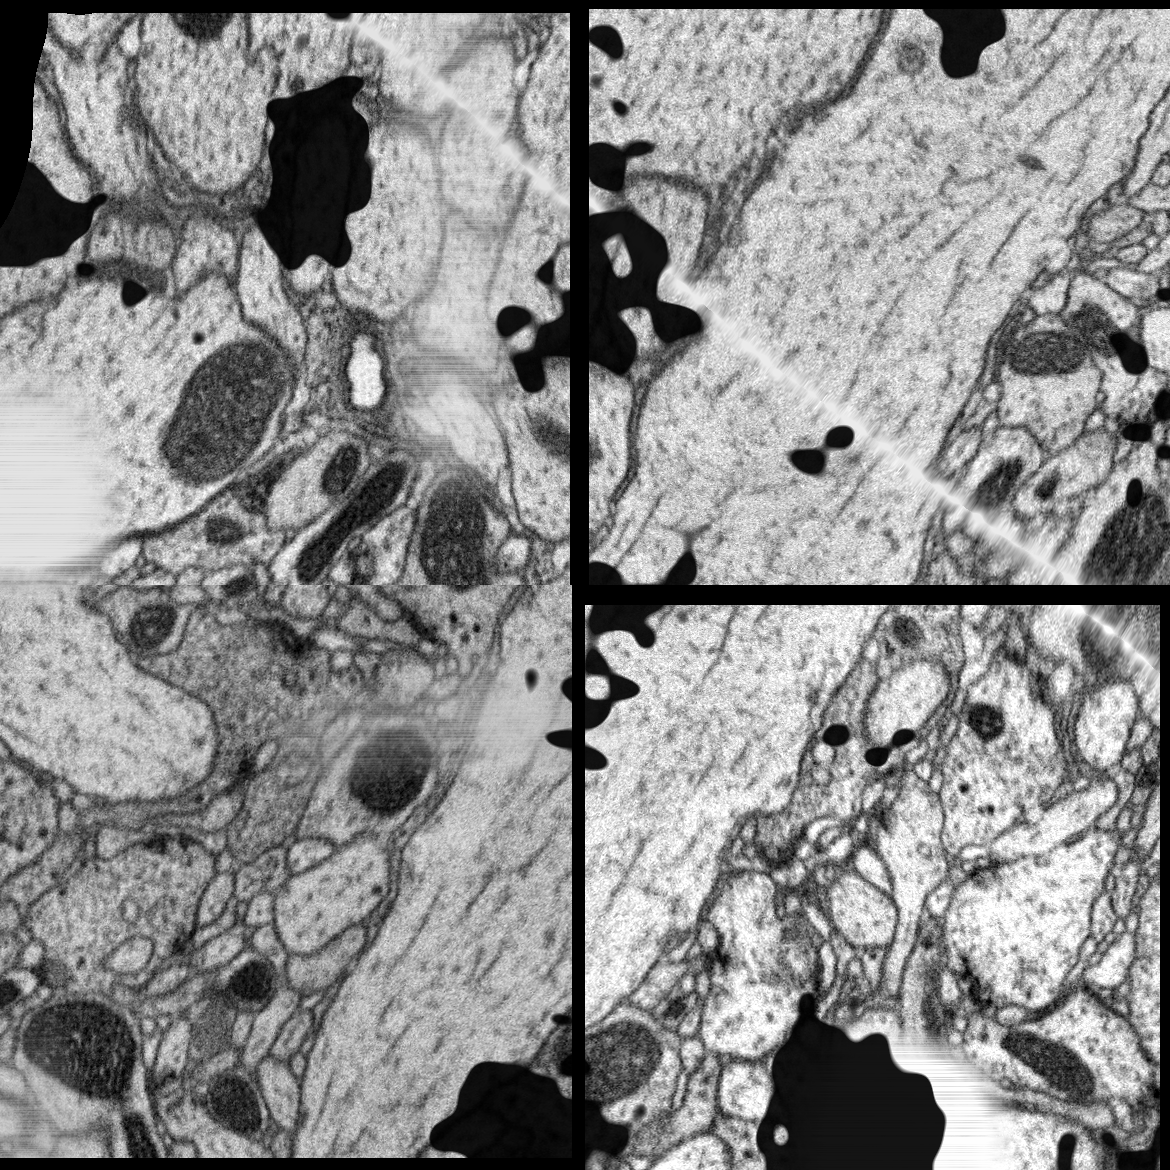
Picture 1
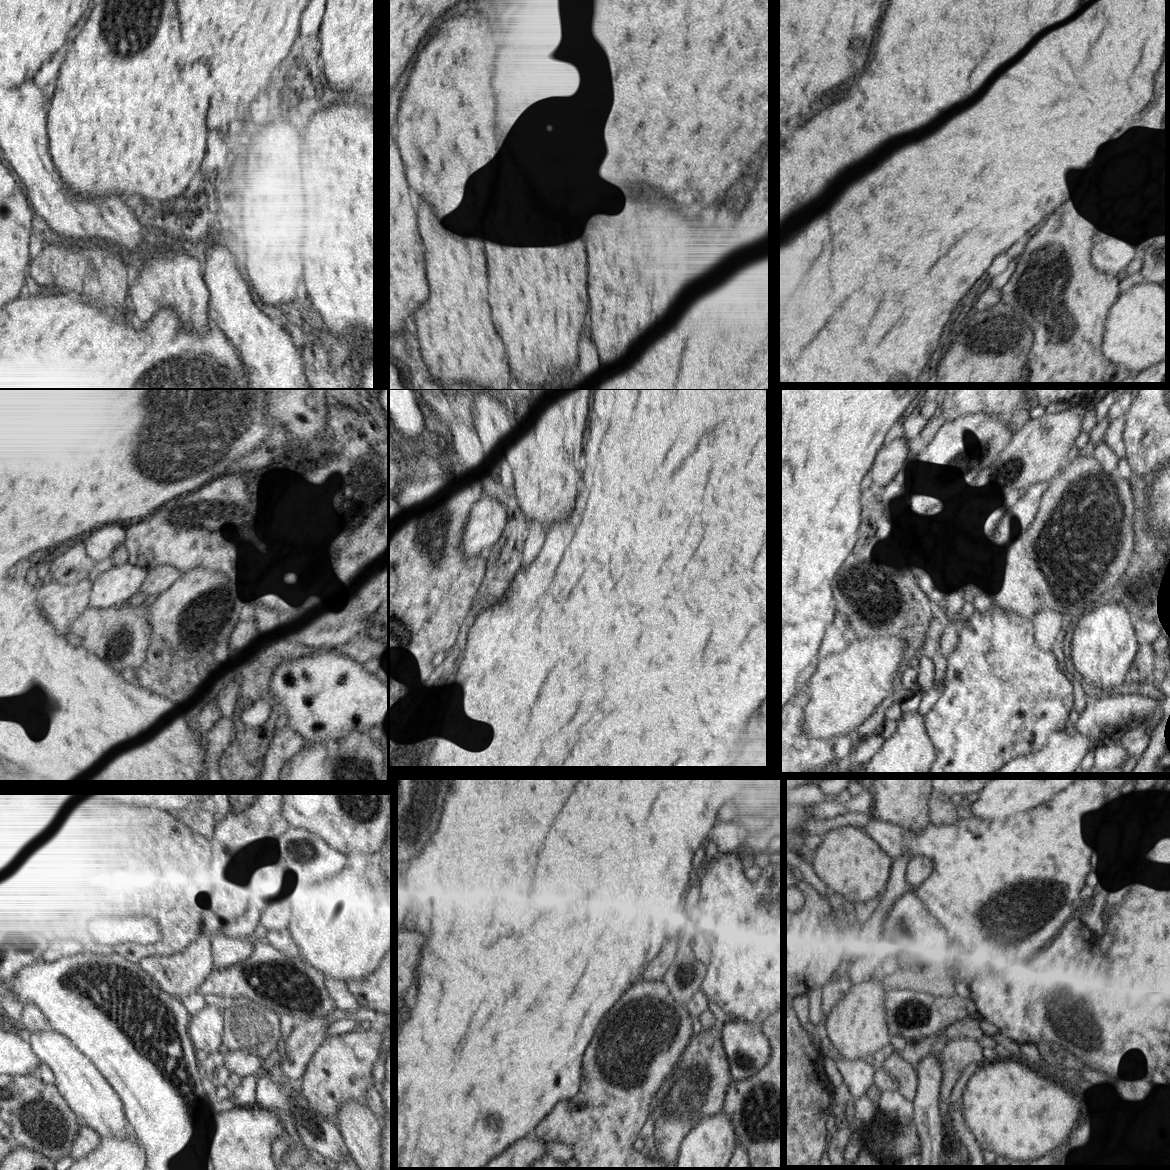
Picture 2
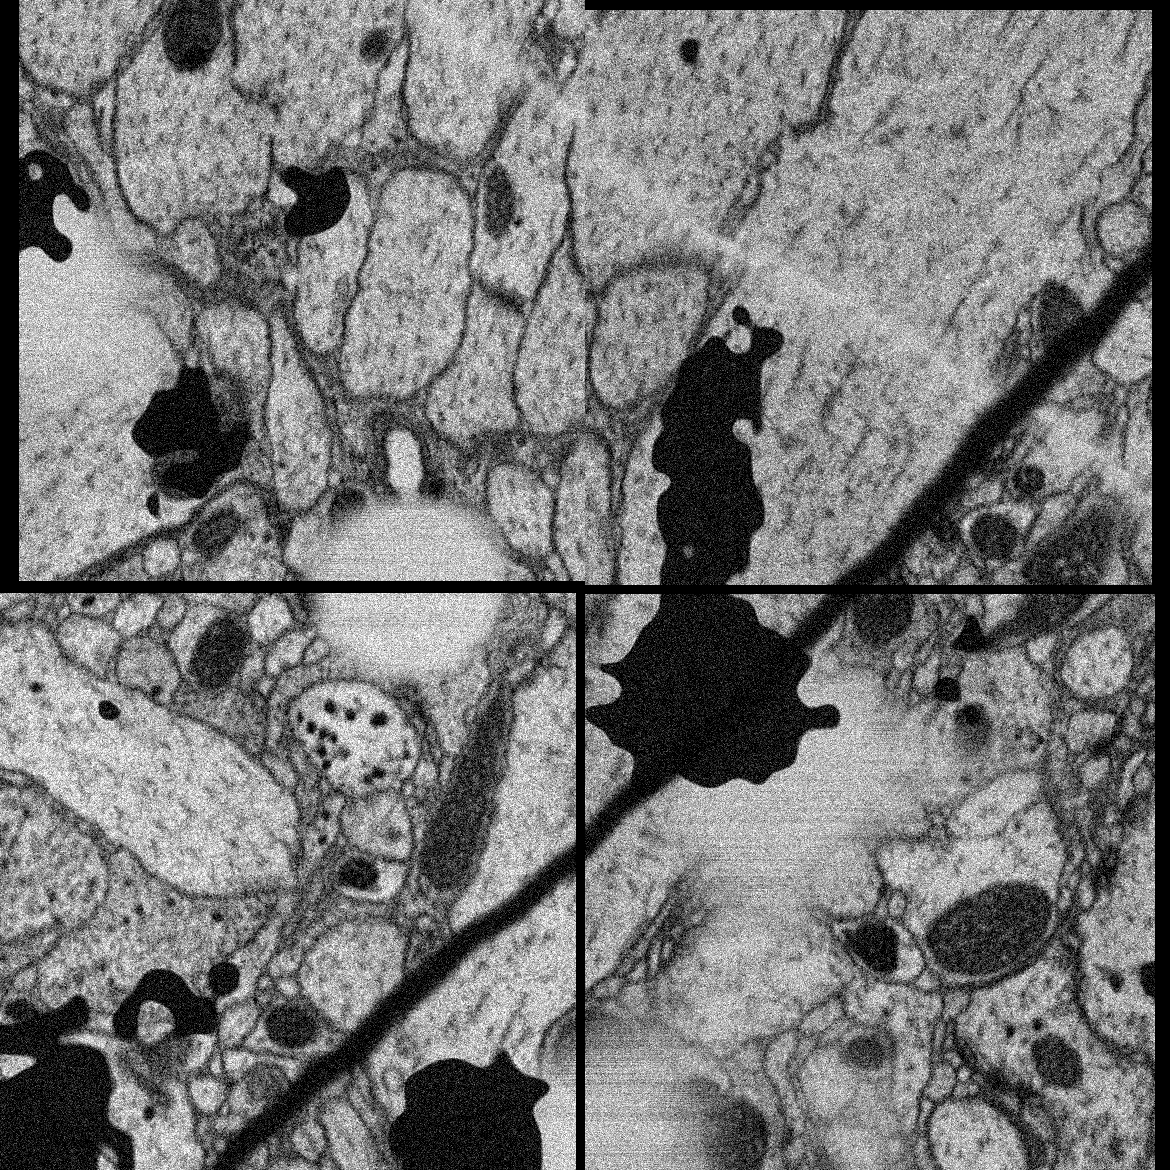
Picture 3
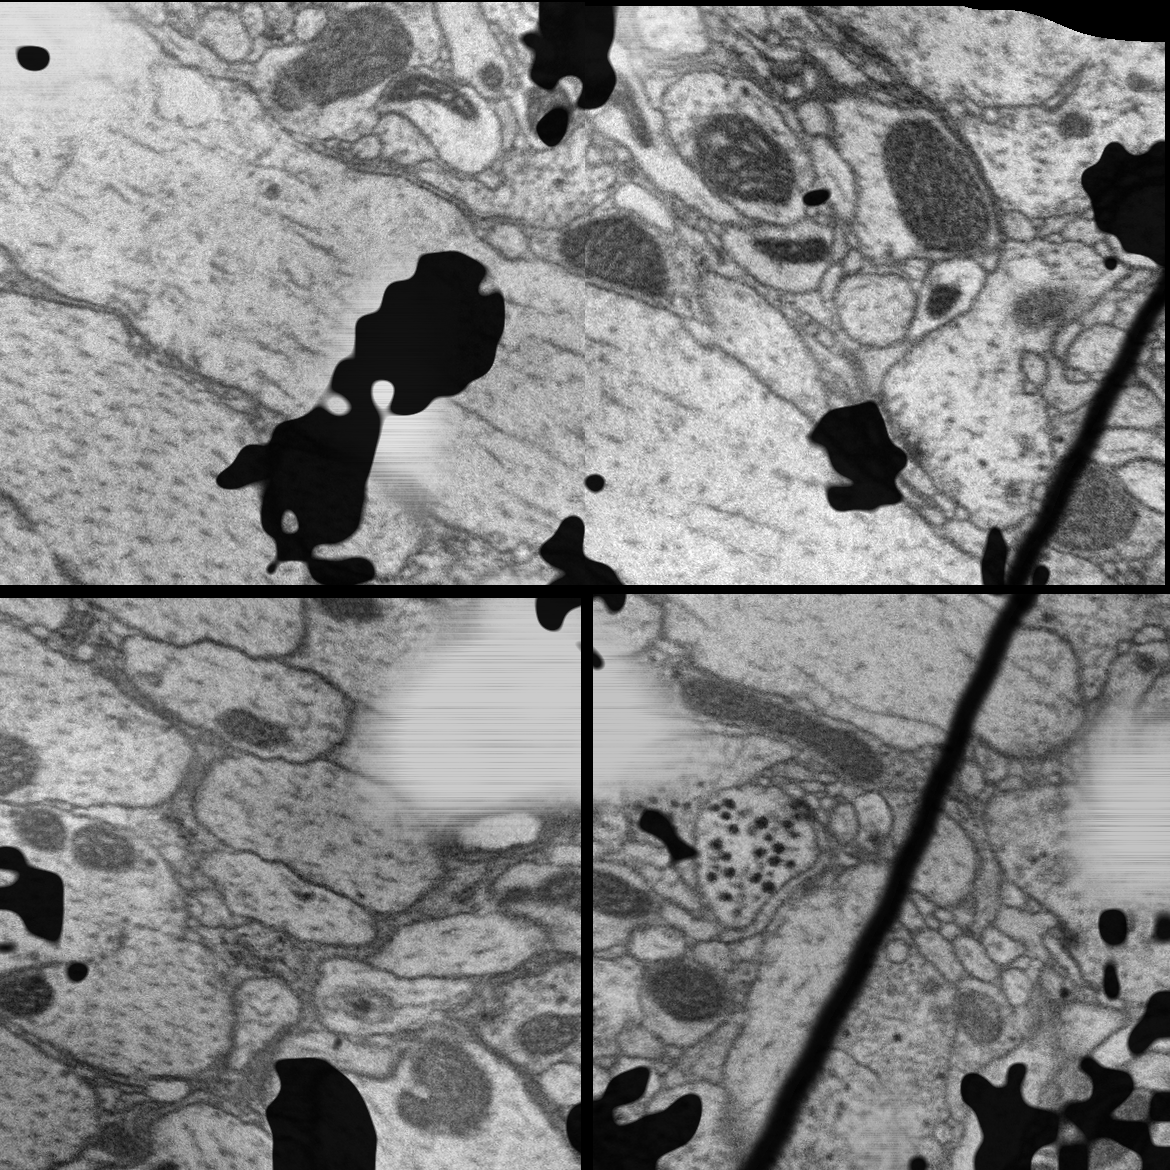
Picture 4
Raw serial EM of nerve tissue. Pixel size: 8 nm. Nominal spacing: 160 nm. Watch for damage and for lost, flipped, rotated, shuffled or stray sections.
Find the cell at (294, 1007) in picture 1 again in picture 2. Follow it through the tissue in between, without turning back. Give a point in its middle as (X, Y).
(310, 1034)

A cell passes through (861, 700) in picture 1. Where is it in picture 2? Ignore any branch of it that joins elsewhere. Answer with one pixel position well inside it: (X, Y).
(791, 750)

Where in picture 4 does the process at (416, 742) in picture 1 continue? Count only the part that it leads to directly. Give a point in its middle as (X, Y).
(843, 822)

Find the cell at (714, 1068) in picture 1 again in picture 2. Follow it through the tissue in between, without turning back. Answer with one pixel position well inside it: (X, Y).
(697, 1089)

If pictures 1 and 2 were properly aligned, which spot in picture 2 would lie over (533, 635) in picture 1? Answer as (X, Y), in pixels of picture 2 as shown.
(495, 628)

